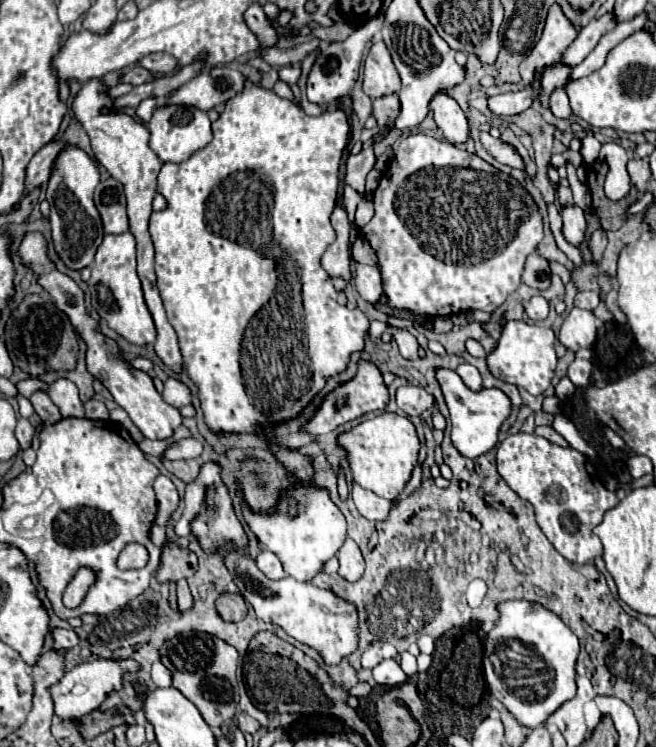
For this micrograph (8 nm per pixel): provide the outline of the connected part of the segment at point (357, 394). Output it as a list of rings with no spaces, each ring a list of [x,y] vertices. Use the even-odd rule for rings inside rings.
[[[359,362],[357,376],[351,382],[339,386],[335,392],[331,392],[325,398],[325,402],[317,410],[315,418],[307,424],[307,432],[311,432],[311,434],[327,434],[327,432],[335,430],[337,426],[349,422],[349,420],[355,420],[355,418],[359,418],[359,416],[363,416],[367,412],[375,412],[375,410],[383,412],[387,402],[389,402],[389,392],[387,392],[387,386],[383,384],[381,372],[371,362]]]

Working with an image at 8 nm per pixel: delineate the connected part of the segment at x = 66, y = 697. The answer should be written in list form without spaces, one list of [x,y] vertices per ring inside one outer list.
[[[93,660],[93,662],[85,662],[85,664],[79,664],[75,666],[73,670],[65,672],[63,678],[53,684],[49,688],[49,694],[53,698],[53,704],[55,704],[55,714],[63,720],[77,720],[93,710],[99,708],[99,704],[105,700],[105,696],[113,690],[119,690],[121,688],[121,676],[125,670],[131,670],[135,672],[139,666],[137,662],[125,662],[125,660]]]

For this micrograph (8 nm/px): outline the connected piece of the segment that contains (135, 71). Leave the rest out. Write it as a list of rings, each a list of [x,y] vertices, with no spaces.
[[[133,66],[127,74],[121,74],[119,82],[127,82],[127,84],[133,84],[133,86],[139,86],[139,84],[151,82],[151,72],[149,70],[141,70],[141,66]]]

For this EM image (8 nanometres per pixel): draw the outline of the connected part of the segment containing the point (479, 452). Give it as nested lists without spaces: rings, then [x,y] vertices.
[[[439,370],[437,380],[441,384],[441,390],[445,394],[445,402],[447,402],[449,412],[451,412],[451,424],[453,424],[451,442],[457,448],[457,452],[465,458],[471,458],[471,460],[487,454],[497,444],[499,428],[511,412],[509,398],[497,388],[491,388],[491,390],[483,388],[481,392],[471,392],[463,384],[459,374],[453,370]]]

